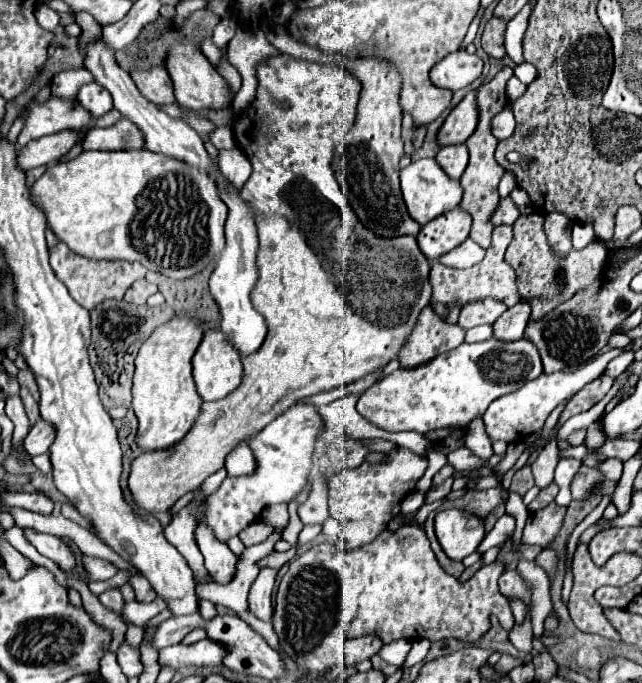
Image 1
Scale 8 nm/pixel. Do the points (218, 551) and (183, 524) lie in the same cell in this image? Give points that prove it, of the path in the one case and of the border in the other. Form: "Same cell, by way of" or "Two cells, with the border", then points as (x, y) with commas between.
Two cells, with the border (194, 504), (192, 515), (195, 519), (195, 542), (197, 542), (197, 546), (203, 555), (204, 565), (208, 573)

